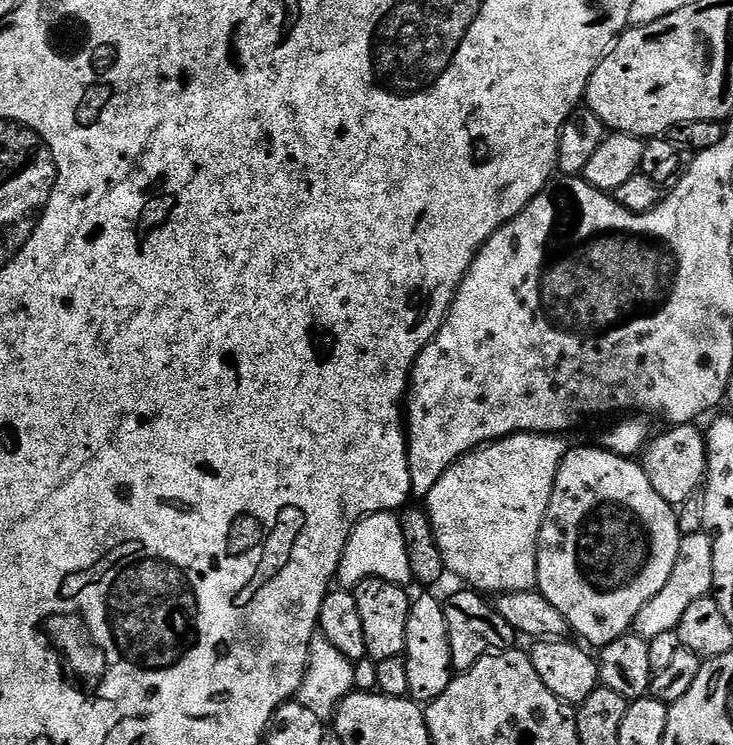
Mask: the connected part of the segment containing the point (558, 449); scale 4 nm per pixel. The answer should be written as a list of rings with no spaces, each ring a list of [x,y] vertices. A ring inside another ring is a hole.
[[[519,432],[516,436],[508,436],[504,440],[495,440],[493,444],[486,444],[483,448],[476,449],[463,456],[442,478],[438,478],[438,486],[430,490],[426,498],[426,511],[430,522],[434,526],[434,534],[438,542],[438,550],[442,550],[442,562],[449,573],[452,572],[460,580],[465,580],[469,589],[481,594],[499,594],[501,592],[531,592],[537,587],[536,575],[538,574],[538,546],[540,545],[540,531],[546,518],[546,510],[550,506],[550,498],[554,494],[554,482],[560,469],[560,463],[566,451],[561,437],[547,432]]]

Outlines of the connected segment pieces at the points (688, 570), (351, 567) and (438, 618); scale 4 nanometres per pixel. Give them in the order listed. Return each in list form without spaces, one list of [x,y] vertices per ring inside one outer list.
[[[707,531],[698,534],[690,534],[680,541],[678,550],[678,562],[674,562],[674,570],[670,573],[670,578],[642,610],[638,610],[638,618],[634,625],[635,635],[641,636],[644,640],[658,638],[658,634],[674,632],[676,627],[682,622],[682,617],[686,614],[686,609],[692,603],[698,602],[698,598],[709,595],[713,591],[714,582],[714,548],[712,537]]]
[[[372,512],[359,520],[346,542],[346,550],[342,550],[336,571],[339,587],[354,590],[366,582],[366,578],[382,578],[382,582],[394,582],[399,588],[408,588],[413,583],[410,554],[406,554],[406,541],[402,539],[402,526],[396,512]]]
[[[416,596],[412,602],[410,618],[406,622],[406,646],[404,647],[404,661],[410,690],[408,696],[427,706],[437,700],[450,686],[454,669],[450,658],[450,634],[446,630],[446,614],[444,605],[432,596]]]

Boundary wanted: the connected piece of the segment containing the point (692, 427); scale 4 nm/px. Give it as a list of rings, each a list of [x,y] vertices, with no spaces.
[[[695,423],[665,427],[661,436],[653,435],[649,439],[638,460],[646,478],[650,478],[650,486],[673,506],[693,499],[701,491],[708,474],[708,442],[705,433],[696,427]]]

